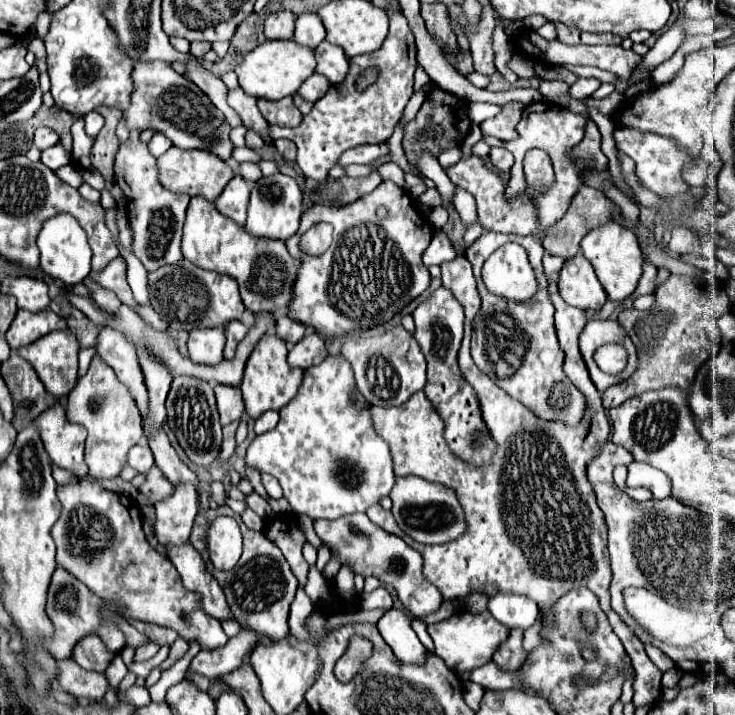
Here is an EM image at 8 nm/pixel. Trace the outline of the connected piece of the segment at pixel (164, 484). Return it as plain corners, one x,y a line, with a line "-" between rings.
156,464
146,474
146,482
138,488
138,492
144,494
150,504
162,502
164,498
172,496
172,490
174,490
174,486
168,482
168,478
164,478
164,472

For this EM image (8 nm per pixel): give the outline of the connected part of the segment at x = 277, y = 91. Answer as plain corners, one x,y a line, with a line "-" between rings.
266,40
264,44
256,46
244,60
234,68
238,74
238,82
244,88
244,92
268,98
268,100
280,100
284,96
292,96
298,92
302,82
314,74
316,58
314,50
308,46
300,46
296,40

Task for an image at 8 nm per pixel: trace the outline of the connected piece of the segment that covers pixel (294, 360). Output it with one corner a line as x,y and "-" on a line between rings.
308,332
298,344
294,344
288,352
288,364
296,368
310,368
320,364
328,356
324,340
316,332

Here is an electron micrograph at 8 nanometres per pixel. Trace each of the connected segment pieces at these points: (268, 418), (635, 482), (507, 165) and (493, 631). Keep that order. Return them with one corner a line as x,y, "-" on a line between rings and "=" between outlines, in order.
268,410
268,412
264,412
260,418
256,418
254,432
256,432
256,434
264,434
264,432
272,430
276,424
278,424
278,412
276,412
276,410
=
632,462
628,466
626,486
630,486
630,488
644,486
644,488
648,488
652,492
652,498
656,498
656,500
668,498
670,488
672,488
670,478
662,470
656,470
654,466
648,466
644,462
=
492,147
490,151
490,162
500,170
500,172
508,172
514,164
512,154
502,147
=
484,610
480,614
456,612
448,620
428,626
428,634
434,640
436,656
440,656
450,670
456,670
460,674
460,672
486,664
492,658
494,650
508,638
510,628
496,622
496,618
492,618
492,614
488,614
488,610

